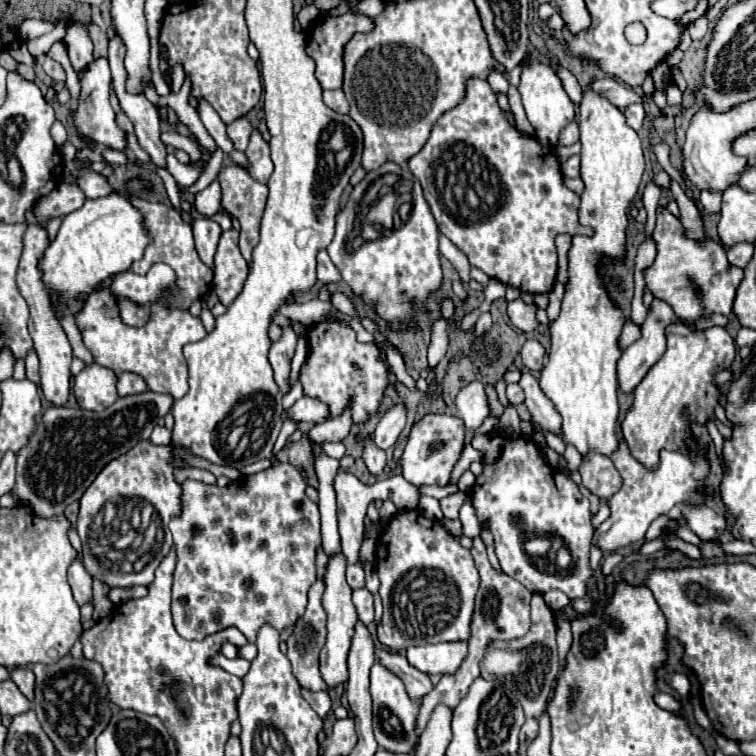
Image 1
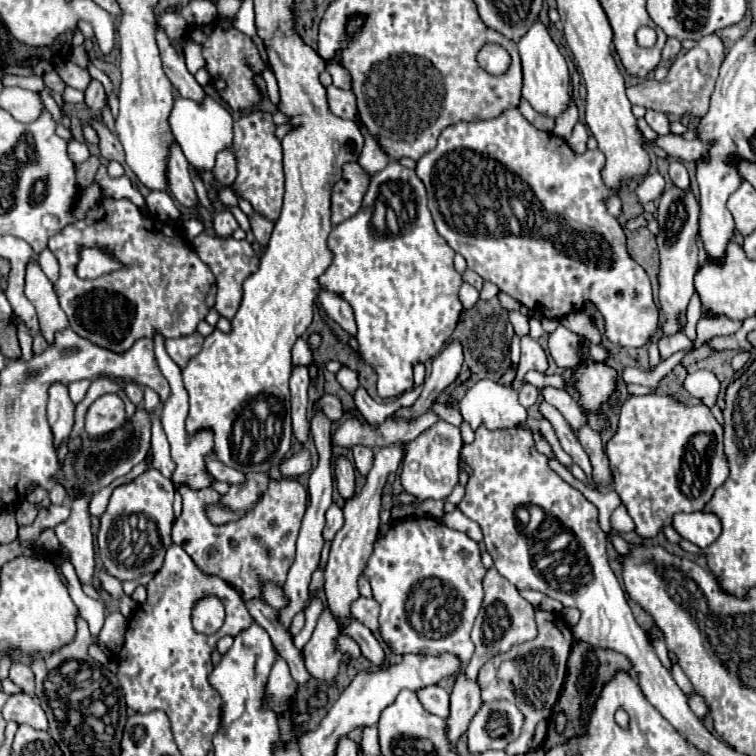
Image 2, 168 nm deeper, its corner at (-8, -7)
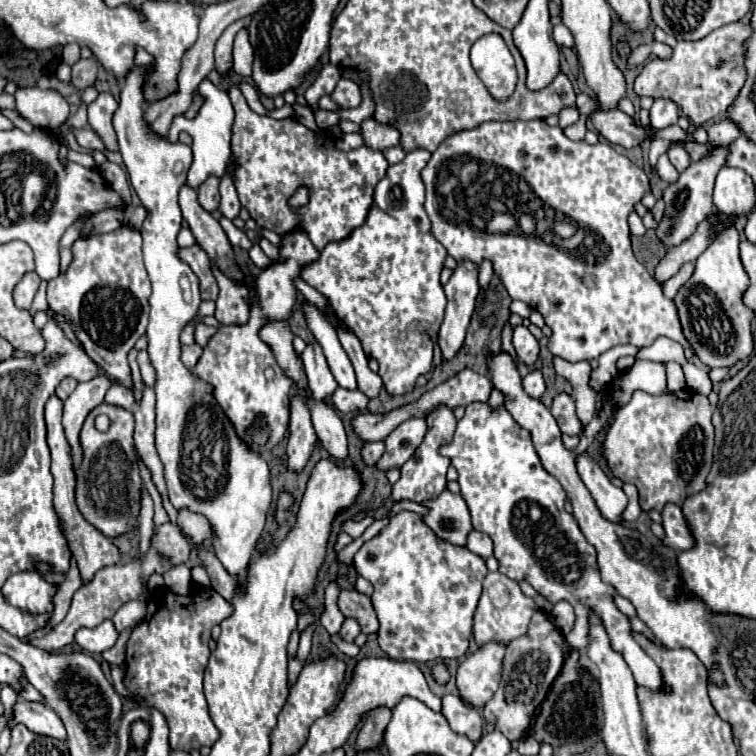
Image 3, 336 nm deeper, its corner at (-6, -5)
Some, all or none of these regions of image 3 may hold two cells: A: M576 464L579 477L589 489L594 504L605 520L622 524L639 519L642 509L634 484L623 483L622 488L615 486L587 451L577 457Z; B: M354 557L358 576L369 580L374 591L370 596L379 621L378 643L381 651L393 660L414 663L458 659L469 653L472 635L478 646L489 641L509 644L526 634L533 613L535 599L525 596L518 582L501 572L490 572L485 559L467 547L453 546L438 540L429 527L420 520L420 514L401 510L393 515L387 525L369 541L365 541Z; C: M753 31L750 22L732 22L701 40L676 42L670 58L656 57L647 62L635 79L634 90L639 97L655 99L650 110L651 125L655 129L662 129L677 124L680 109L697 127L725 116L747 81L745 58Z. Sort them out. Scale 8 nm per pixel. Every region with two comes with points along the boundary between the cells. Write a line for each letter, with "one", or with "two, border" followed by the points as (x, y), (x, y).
A: two, border (622, 488), (627, 499), (627, 505), (622, 512), (624, 522)
B: two, border (489, 571), (482, 581), (481, 592), (473, 613), (473, 634)
C: two, border (655, 99), (662, 96), (669, 97), (680, 108)

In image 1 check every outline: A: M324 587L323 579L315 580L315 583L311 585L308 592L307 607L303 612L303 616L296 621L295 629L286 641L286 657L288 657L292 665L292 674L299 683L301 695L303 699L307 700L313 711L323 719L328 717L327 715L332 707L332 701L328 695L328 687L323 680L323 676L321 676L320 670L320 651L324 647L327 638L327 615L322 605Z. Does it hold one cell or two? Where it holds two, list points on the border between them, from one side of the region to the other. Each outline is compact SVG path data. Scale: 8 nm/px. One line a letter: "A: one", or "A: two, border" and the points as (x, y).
A: two, border (300, 688), (304, 687), (314, 691), (327, 690)

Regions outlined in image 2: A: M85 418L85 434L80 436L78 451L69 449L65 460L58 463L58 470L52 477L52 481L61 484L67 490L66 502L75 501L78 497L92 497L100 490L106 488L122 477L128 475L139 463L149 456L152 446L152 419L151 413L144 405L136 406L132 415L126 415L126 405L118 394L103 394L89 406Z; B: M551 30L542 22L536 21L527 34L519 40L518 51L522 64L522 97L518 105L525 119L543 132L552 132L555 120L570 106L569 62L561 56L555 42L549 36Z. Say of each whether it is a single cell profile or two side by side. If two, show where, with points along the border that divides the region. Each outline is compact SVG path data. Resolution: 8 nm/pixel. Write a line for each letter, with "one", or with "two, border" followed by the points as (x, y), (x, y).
A: two, border (127, 416), (122, 423), (106, 434), (96, 436), (85, 433)
B: two, border (522, 97), (536, 111), (554, 120)

